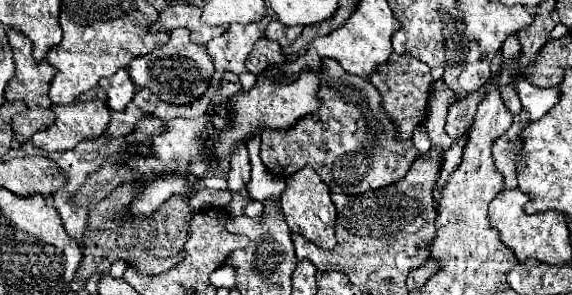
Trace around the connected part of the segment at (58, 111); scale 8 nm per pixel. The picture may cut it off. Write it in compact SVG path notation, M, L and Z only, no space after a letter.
M100 100L52 106L52 110L56 122L32 136L32 144L48 152L64 152L82 140L100 138L110 122L110 108Z

